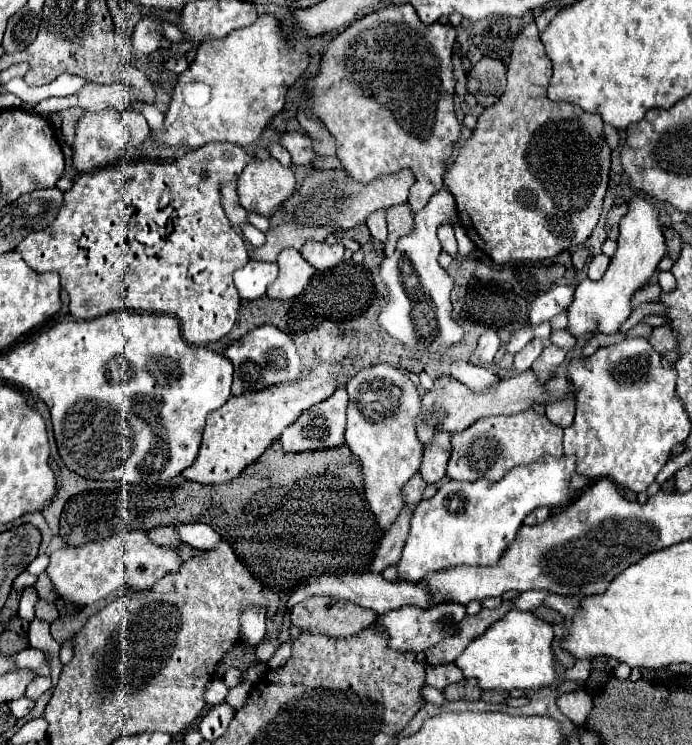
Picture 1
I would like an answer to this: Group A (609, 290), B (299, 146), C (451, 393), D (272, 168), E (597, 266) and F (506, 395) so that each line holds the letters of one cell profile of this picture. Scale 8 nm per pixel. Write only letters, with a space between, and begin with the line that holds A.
A
B
C F
D
E

